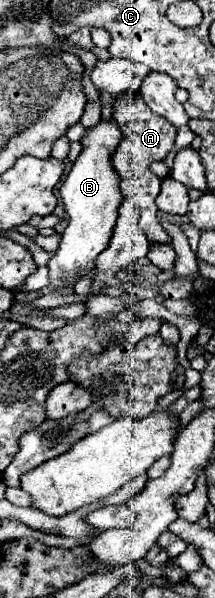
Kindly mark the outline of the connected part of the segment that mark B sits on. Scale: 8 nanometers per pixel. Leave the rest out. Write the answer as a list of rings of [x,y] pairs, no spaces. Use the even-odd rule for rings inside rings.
[[[102,120],[94,128],[86,130],[86,136],[82,138],[84,148],[60,188],[64,210],[68,214],[68,226],[62,234],[62,240],[54,258],[48,262],[52,294],[64,296],[62,294],[64,288],[72,288],[82,276],[90,274],[96,266],[98,254],[104,252],[110,244],[112,228],[116,224],[118,208],[122,202],[122,192],[118,186],[120,178],[110,164],[110,156],[116,150],[118,142],[120,142],[120,128],[114,120],[110,122]]]

